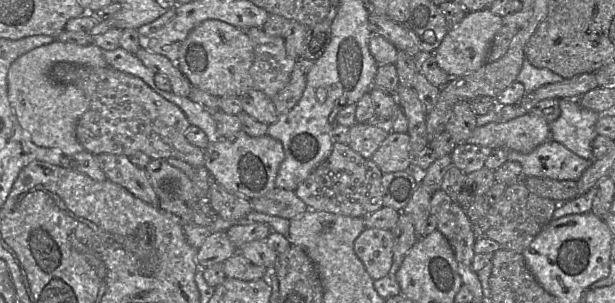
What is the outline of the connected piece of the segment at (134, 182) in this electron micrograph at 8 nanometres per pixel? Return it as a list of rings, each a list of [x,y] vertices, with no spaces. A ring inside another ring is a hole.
[[[98,154],[94,157],[109,181],[124,187],[143,202],[158,206],[159,197],[144,168],[132,164],[125,155]]]

